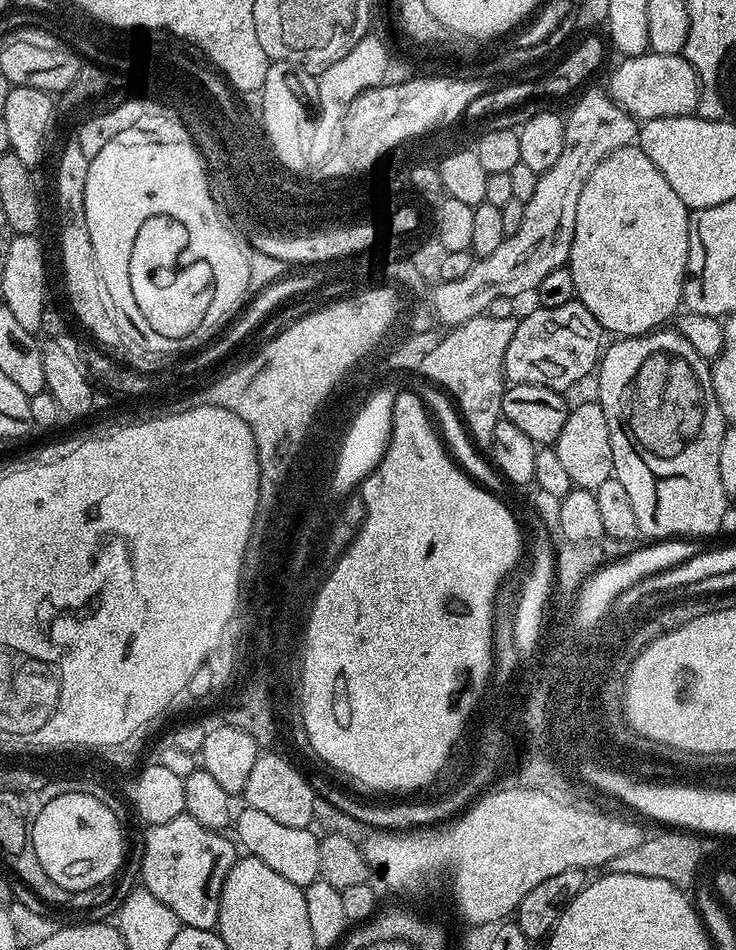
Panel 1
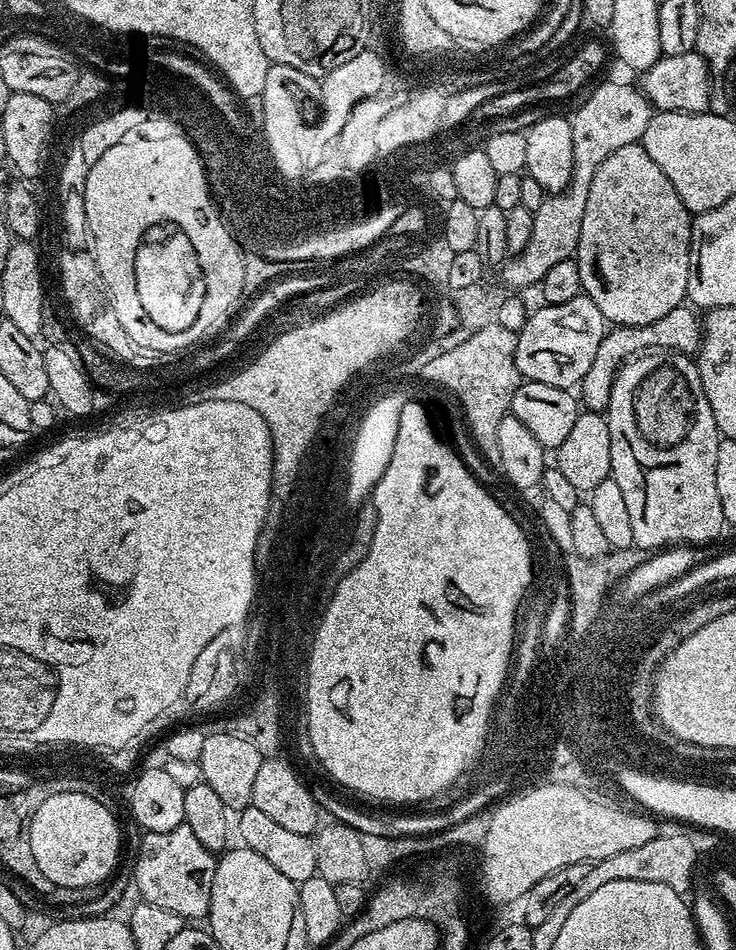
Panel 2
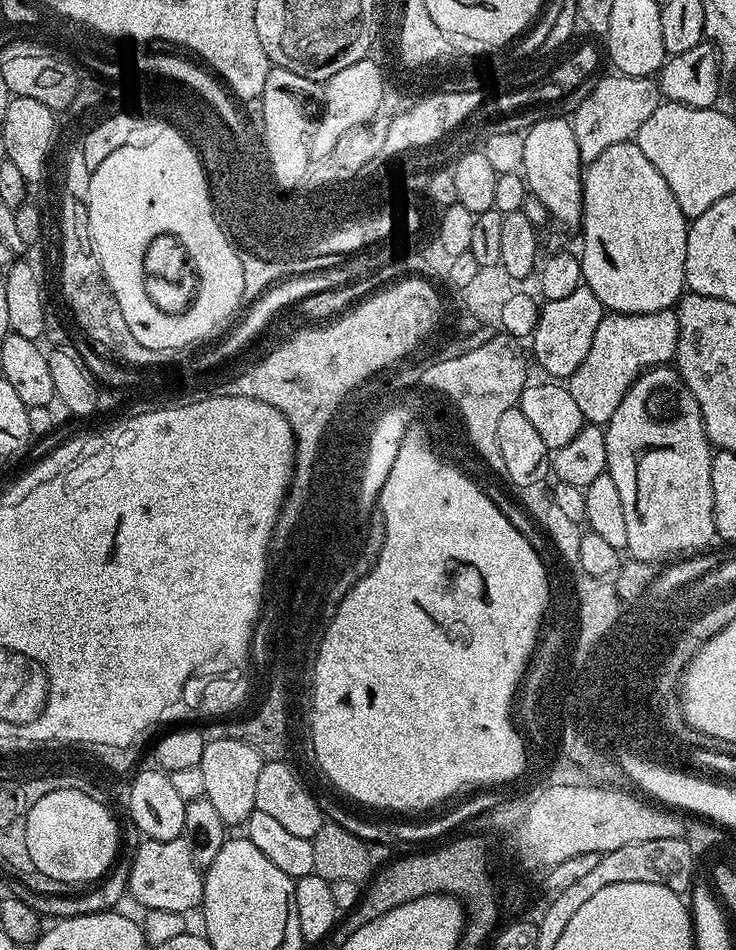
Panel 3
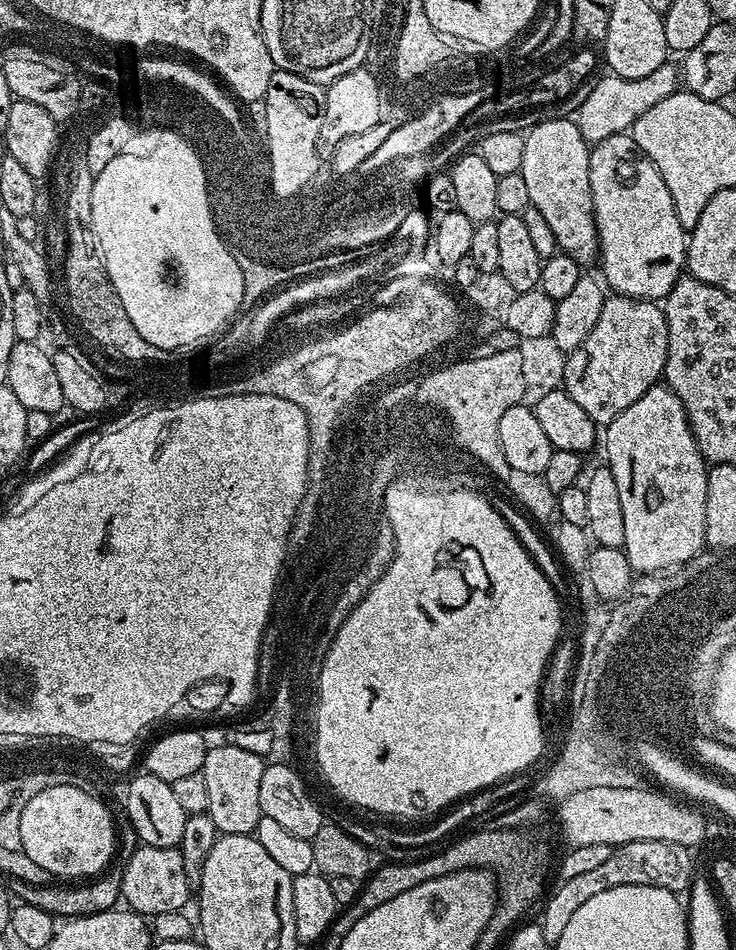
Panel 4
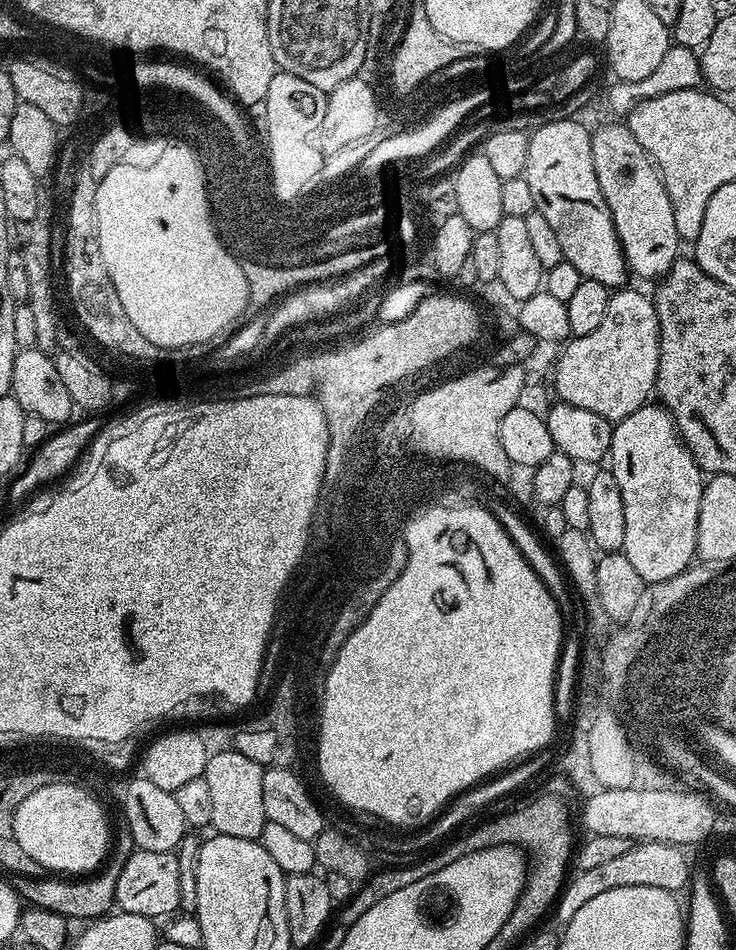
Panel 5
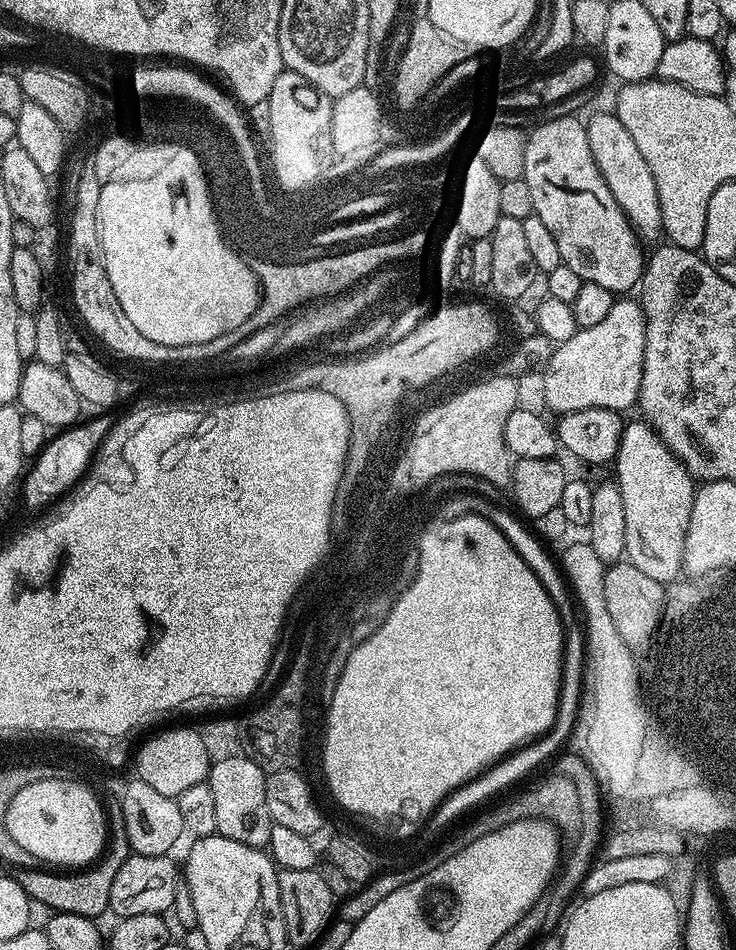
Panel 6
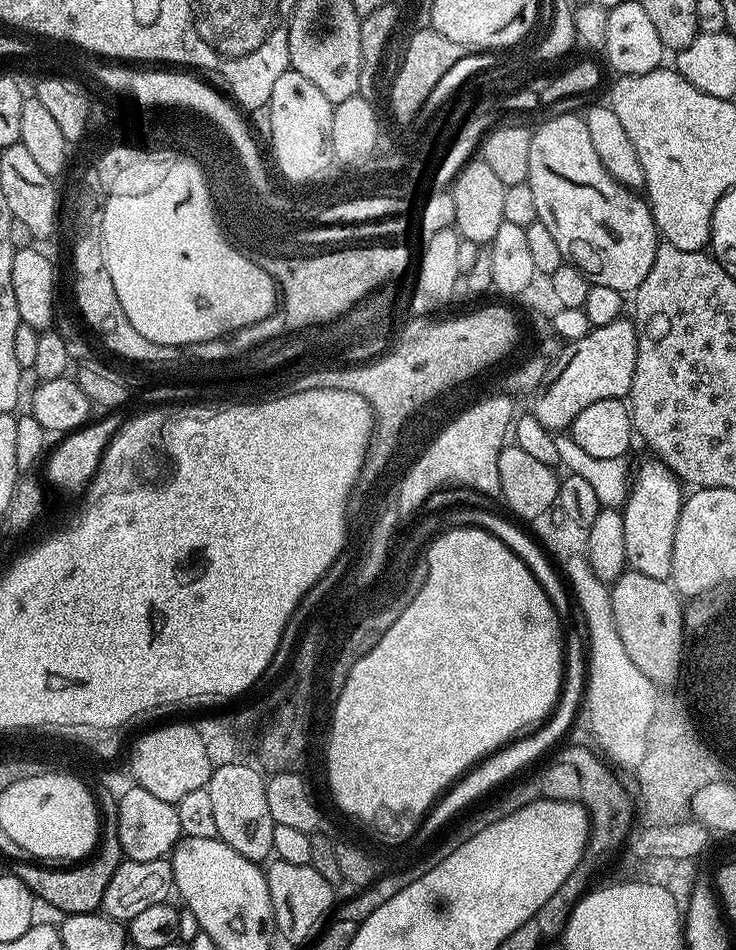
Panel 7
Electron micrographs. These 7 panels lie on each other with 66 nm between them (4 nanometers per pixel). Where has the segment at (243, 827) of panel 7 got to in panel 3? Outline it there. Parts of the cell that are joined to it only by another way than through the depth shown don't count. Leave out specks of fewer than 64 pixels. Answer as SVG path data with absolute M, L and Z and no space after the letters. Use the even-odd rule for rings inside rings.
M218 738L217 741L205 743L202 750L202 762L199 768L206 781L203 799L214 806L222 822L227 826L247 825L250 814L256 811L254 793L258 783L258 773L266 760L254 746L234 738Z

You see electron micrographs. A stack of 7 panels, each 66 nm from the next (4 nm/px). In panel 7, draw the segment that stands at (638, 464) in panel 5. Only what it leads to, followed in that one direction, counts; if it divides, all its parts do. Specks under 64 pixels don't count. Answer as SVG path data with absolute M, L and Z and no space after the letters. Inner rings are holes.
M655 458L647 459L648 460L642 461L637 468L635 465L634 475L631 477L630 487L628 489L628 498L622 505L622 511L624 513L624 533L626 534L626 558L628 559L628 568L631 569L631 571L637 572L638 574L647 574L650 578L668 580L672 575L672 563L674 562L674 530L678 530L678 514L684 505L685 493L683 491L680 492L680 488L682 489L681 481L676 479L676 475L674 475L661 460Z

